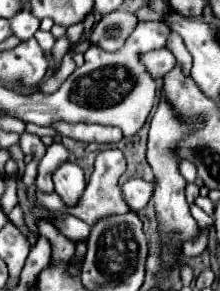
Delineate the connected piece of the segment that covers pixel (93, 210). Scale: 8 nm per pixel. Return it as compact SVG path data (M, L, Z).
M108 148L108 150L102 150L98 156L96 156L96 162L94 162L94 172L86 184L86 190L84 194L80 196L78 204L76 206L64 206L60 196L54 192L54 194L48 194L48 196L42 196L40 192L36 192L38 200L48 208L48 210L54 210L54 212L66 212L66 214L72 214L80 220L84 220L86 224L94 224L96 220L100 220L100 216L110 216L110 214L124 214L124 212L130 212L128 204L124 202L122 198L122 192L118 188L118 178L124 174L126 170L126 160L122 156L122 152L118 148Z

